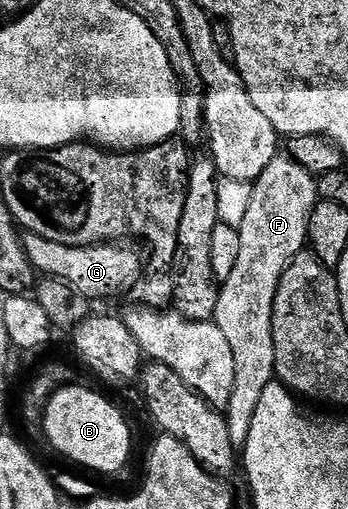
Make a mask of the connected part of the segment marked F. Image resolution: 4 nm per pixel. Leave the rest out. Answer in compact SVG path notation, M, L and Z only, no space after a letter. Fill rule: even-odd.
M276 155L261 171L261 175L251 185L252 199L249 209L239 226L241 235L241 252L237 264L229 274L229 279L221 282L217 311L213 318L215 325L221 327L225 339L229 339L229 347L233 350L233 364L237 373L233 375L233 410L235 418L230 418L231 439L236 447L247 441L249 427L253 423L253 415L257 411L257 399L261 399L261 391L275 377L275 352L273 351L273 303L277 295L277 287L283 272L289 263L304 252L307 245L307 228L316 201L320 200L317 179L301 163L292 157Z

